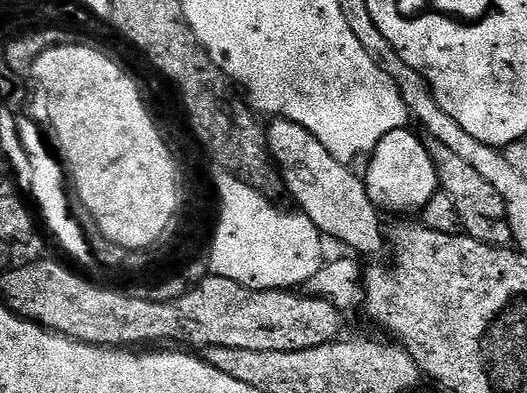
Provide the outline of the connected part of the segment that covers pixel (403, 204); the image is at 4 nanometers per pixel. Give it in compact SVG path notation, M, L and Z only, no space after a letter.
M408 127L390 131L390 135L380 140L367 161L368 174L363 174L362 180L377 207L393 209L396 213L408 213L411 209L419 211L426 203L430 203L438 191L440 180L428 154L427 144L423 140L419 141Z

